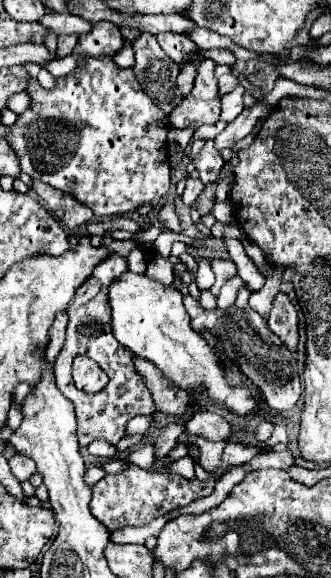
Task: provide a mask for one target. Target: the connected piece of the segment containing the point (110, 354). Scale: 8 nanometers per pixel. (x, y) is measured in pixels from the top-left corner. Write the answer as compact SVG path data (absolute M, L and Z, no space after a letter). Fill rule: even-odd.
M119 254L107 256L107 260L103 260L101 264L95 266L93 274L85 280L85 284L81 284L77 288L77 292L71 298L71 304L67 308L67 312L69 312L67 338L65 338L63 350L59 352L59 356L55 360L53 372L55 372L57 388L75 406L79 446L89 446L93 440L107 440L109 444L117 444L125 436L125 424L133 416L155 412L151 392L147 392L147 386L143 384L141 376L137 374L137 370L133 366L133 360L131 360L133 354L127 348L123 348L111 332L111 308L109 308L109 300L107 300L107 286L111 280L115 280L125 270L127 270L125 258L121 258ZM77 354L95 358L95 362L105 372L109 372L109 384L105 390L101 390L97 394L87 394L87 392L79 392L75 388L72 378L72 362Z

